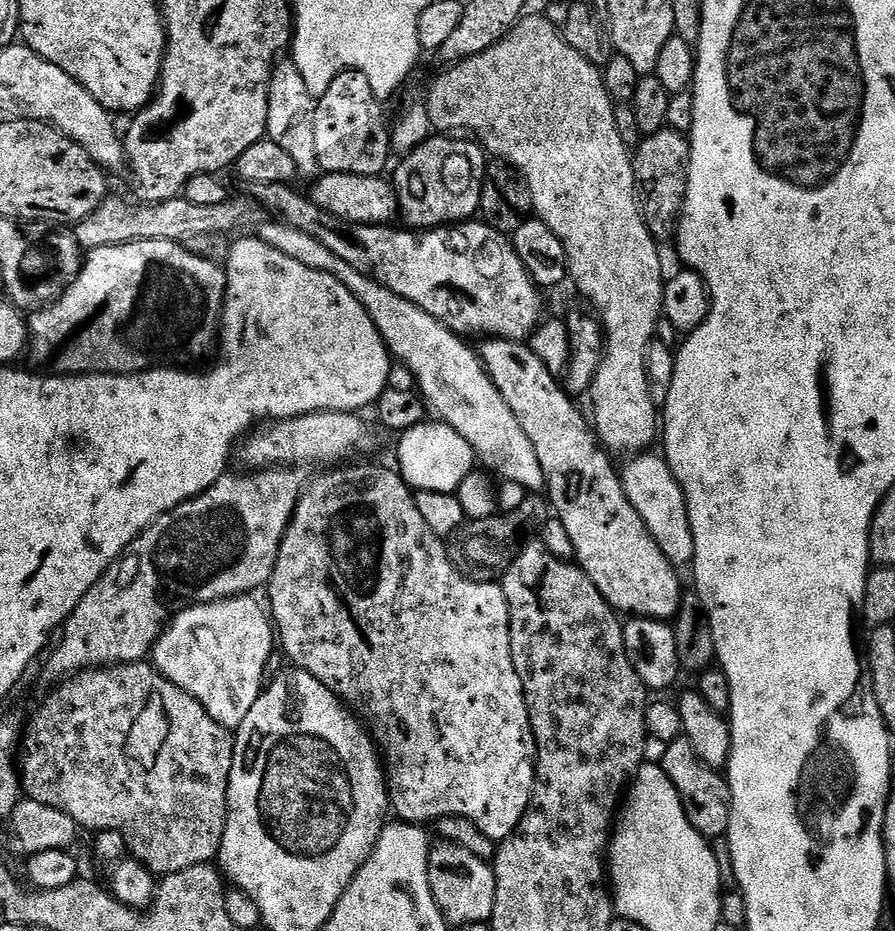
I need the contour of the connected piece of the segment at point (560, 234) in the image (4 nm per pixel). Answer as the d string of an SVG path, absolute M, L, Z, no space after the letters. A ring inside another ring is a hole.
M531 14L525 15L523 19L521 19L520 23L516 25L515 28L512 29L511 32L508 33L507 36L504 37L500 43L495 44L490 50L486 50L482 54L478 54L477 56L472 56L469 60L462 60L451 65L452 68L449 72L444 72L440 77L437 78L436 81L432 84L432 89L429 90L428 96L426 95L426 107L428 110L428 118L432 123L433 129L439 130L444 134L471 134L478 141L481 148L484 149L485 153L489 157L495 158L497 161L511 164L513 168L516 169L517 172L520 173L523 183L526 185L526 188L529 188L532 191L532 200L530 196L530 204L533 204L536 207L535 215L540 219L546 226L550 228L558 238L558 242L562 244L564 247L565 258L568 260L568 276L570 280L573 280L576 283L576 288L581 292L582 295L585 296L586 299L589 300L587 303L590 305L591 311L595 312L597 316L600 318L600 325L604 327L604 356L601 358L600 365L596 370L596 377L592 379L592 387L590 389L590 397L592 396L592 416L590 412L590 420L594 425L594 431L596 434L596 439L600 441L601 445L609 453L617 454L616 452L628 452L627 454L636 454L641 450L648 450L648 448L652 444L652 439L657 439L658 436L658 405L652 401L650 398L650 390L648 389L648 375L646 374L646 370L644 369L644 352L648 349L648 345L652 343L654 337L657 335L656 332L656 323L661 323L662 313L664 310L664 285L666 283L666 271L664 272L664 268L660 265L660 252L658 249L657 241L653 240L652 235L650 234L650 230L644 224L644 219L640 216L640 209L638 207L638 201L636 198L636 183L634 182L634 170L632 169L632 156L630 155L630 149L624 145L622 142L622 138L618 138L618 126L614 126L614 114L616 113L616 109L614 107L613 100L608 97L608 91L606 90L606 86L604 85L604 78L601 72L601 69L597 67L597 65L592 64L585 56L582 54L578 54L578 50L574 50L570 45L561 38L560 32L557 28L555 28L548 20L547 15L540 14L540 16L531 16Z

